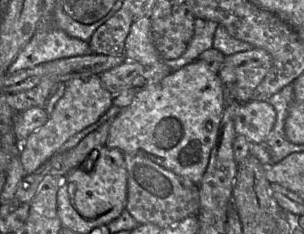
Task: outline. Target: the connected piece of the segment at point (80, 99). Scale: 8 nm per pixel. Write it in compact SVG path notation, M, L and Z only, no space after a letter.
M100 75L79 76L69 80L65 93L46 123L21 143L20 162L26 174L34 172L50 159L71 137L97 122L113 105L113 95L103 86Z

